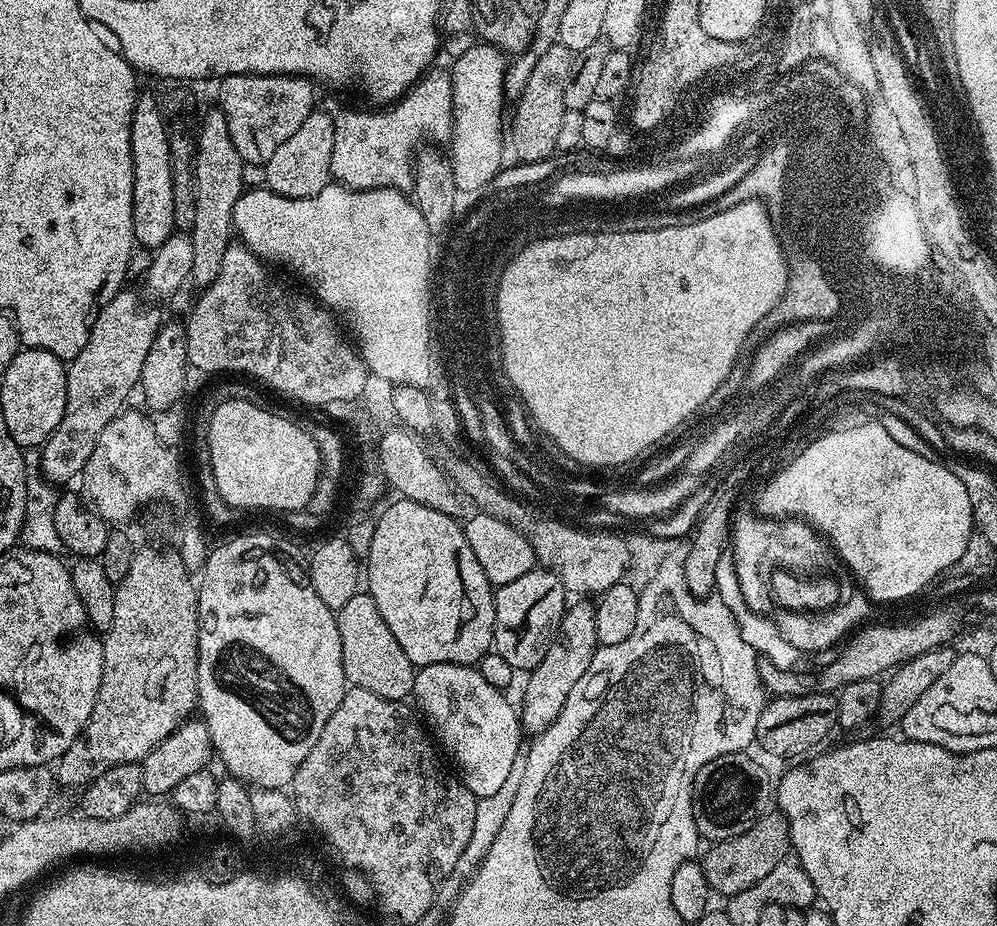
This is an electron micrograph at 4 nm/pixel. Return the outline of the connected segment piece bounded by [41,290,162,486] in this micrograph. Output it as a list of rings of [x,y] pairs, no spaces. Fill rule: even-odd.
[[[129,290],[120,291],[98,314],[82,354],[67,365],[66,410],[62,422],[50,434],[41,450],[43,477],[55,486],[68,484],[83,473],[102,430],[113,418],[120,415],[128,403],[128,395],[137,391],[150,346],[162,327],[160,312],[145,304],[145,297]]]

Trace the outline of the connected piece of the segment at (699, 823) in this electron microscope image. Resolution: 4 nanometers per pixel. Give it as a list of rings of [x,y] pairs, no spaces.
[[[747,751],[731,752],[706,762],[692,783],[692,809],[694,822],[705,841],[729,840],[746,830],[761,815],[764,803],[770,800],[770,784],[764,768],[748,756]]]

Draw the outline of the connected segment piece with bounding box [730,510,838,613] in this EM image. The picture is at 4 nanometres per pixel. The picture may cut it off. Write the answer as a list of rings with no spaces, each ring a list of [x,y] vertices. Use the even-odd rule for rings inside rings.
[[[752,510],[737,511],[732,517],[730,545],[738,582],[744,580],[742,595],[746,606],[757,613],[760,613],[760,584],[748,584],[748,576],[752,576],[756,568],[764,568],[764,572],[771,576],[768,568],[773,573],[783,570],[799,574],[832,574],[838,565],[832,545],[808,521],[799,518],[765,518]],[[752,564],[756,564],[756,568],[752,568]]]

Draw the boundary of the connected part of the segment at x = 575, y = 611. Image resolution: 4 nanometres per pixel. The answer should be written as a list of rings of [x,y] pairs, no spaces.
[[[576,604],[565,611],[560,630],[553,640],[546,658],[537,668],[531,669],[529,682],[523,703],[518,708],[518,715],[525,733],[539,734],[555,722],[558,714],[562,714],[562,706],[566,706],[566,698],[570,698],[570,690],[578,683],[578,678],[586,674],[590,662],[598,647],[594,634],[595,607],[589,604]]]

